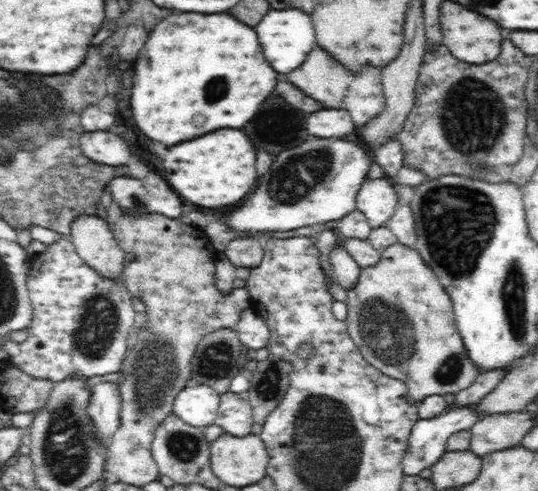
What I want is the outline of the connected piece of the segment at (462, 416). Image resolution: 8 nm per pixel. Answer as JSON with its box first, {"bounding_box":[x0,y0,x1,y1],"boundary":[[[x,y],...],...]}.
{"bounding_box":[401,404,481,475],"boundary":[[[460,404],[448,405],[447,409],[439,416],[429,419],[419,419],[412,427],[406,453],[402,460],[401,467],[404,475],[419,475],[423,469],[429,469],[440,461],[440,458],[446,453],[447,439],[458,431],[470,430],[477,420],[481,419],[480,413],[474,409],[474,405],[460,407]]]}

